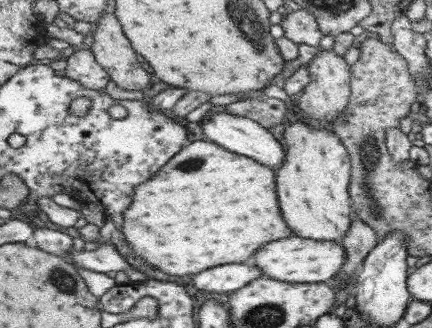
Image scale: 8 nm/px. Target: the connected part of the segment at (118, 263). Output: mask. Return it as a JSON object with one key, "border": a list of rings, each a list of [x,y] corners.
{"border":[[[110,242],[102,245],[100,249],[94,251],[85,251],[71,249],[70,263],[77,269],[92,270],[93,272],[112,272],[123,271],[128,277],[128,284],[133,286],[140,285],[142,282],[149,280],[147,273],[134,270],[120,254],[118,250],[111,246]]]}

